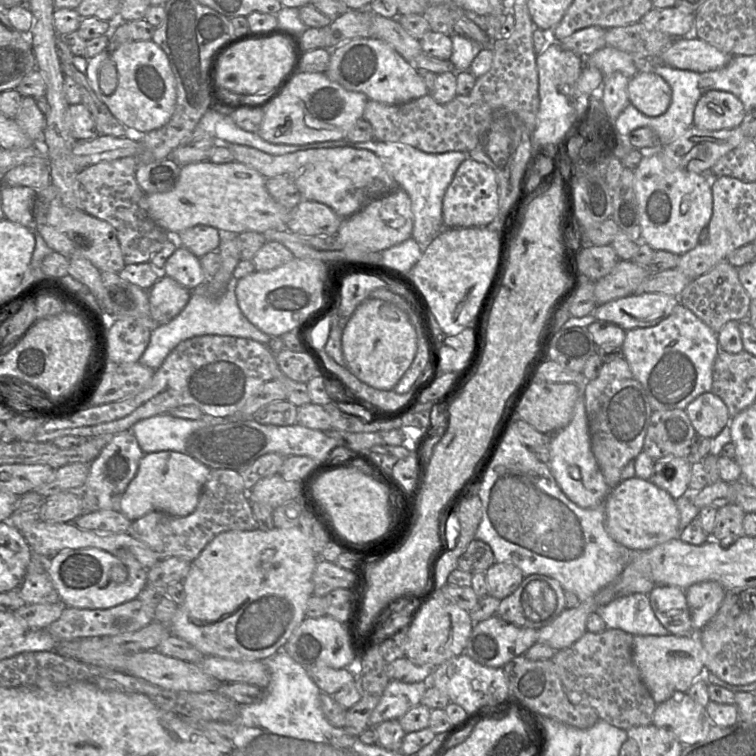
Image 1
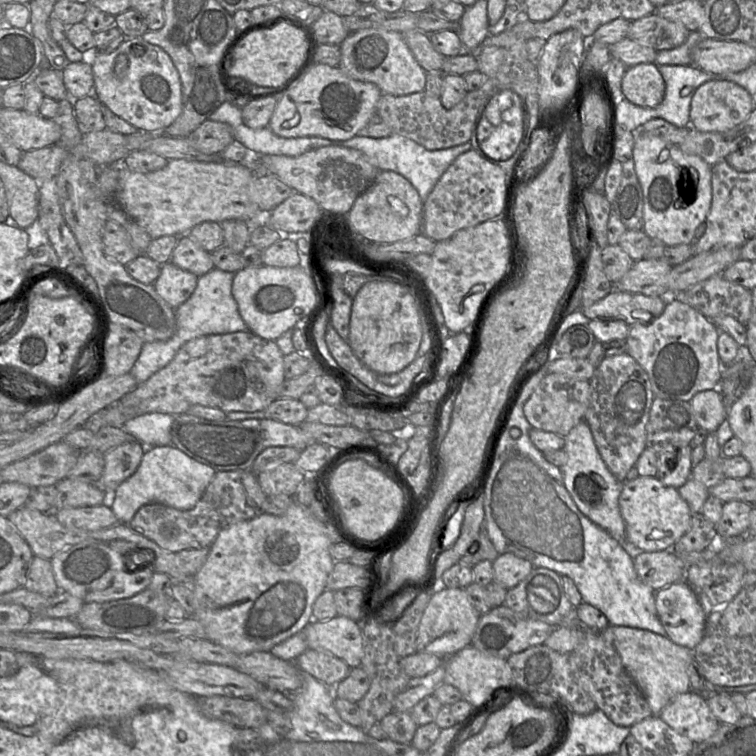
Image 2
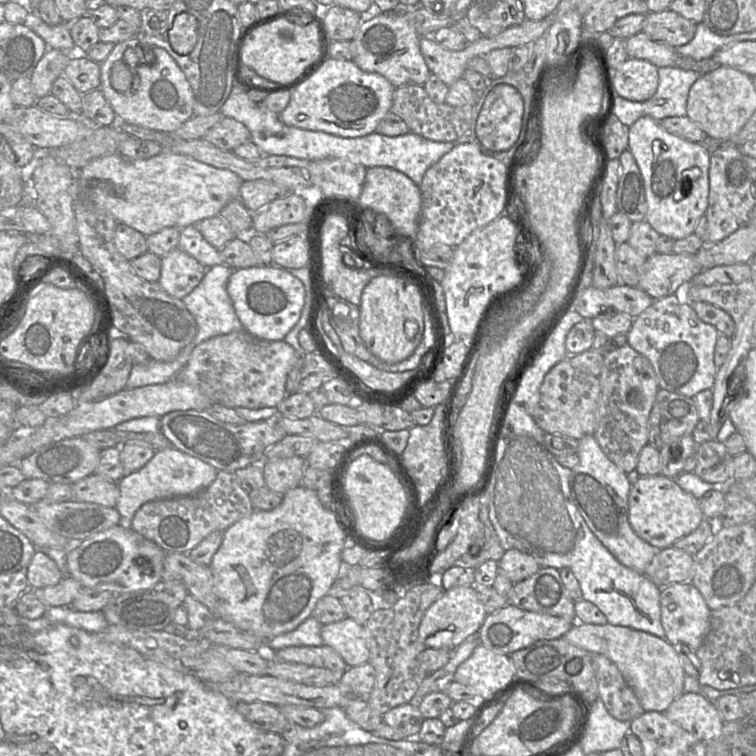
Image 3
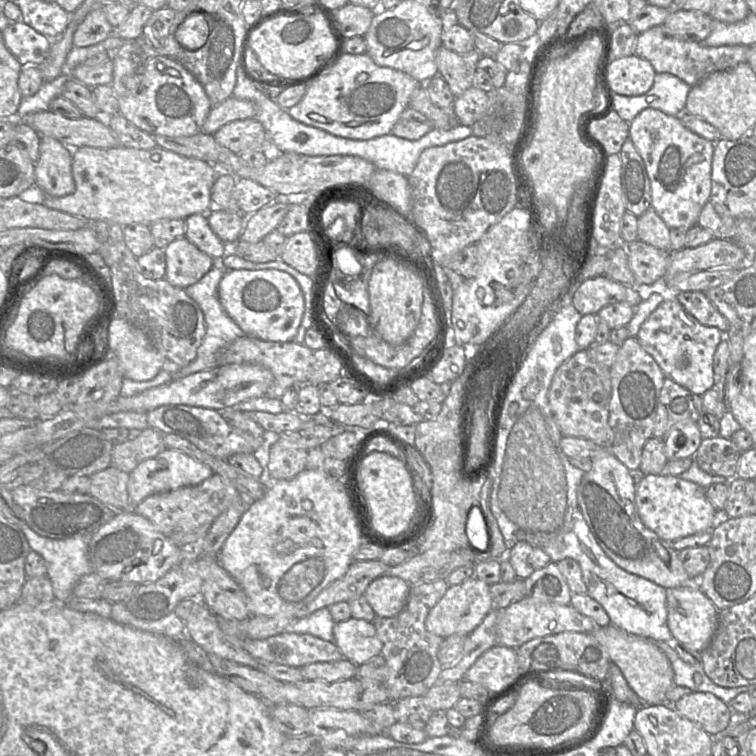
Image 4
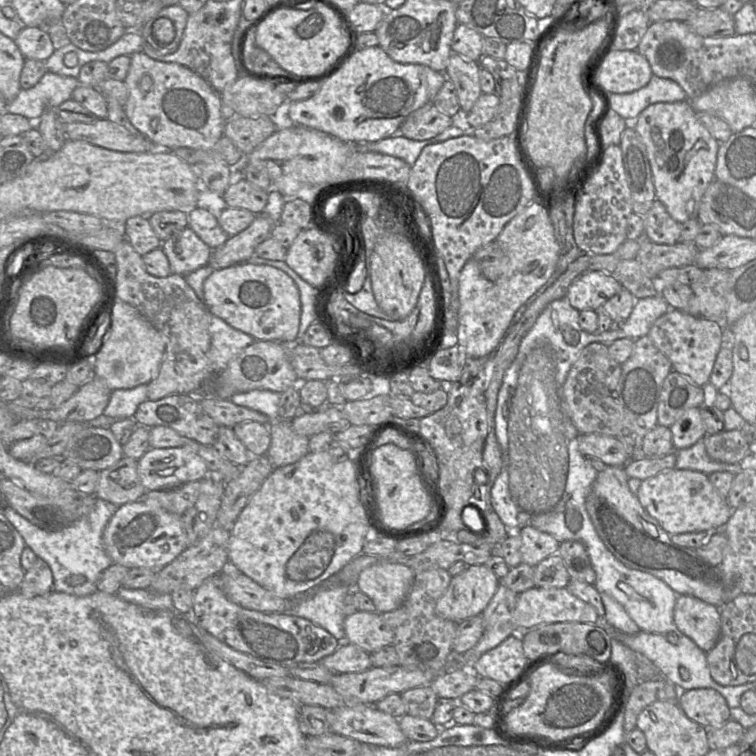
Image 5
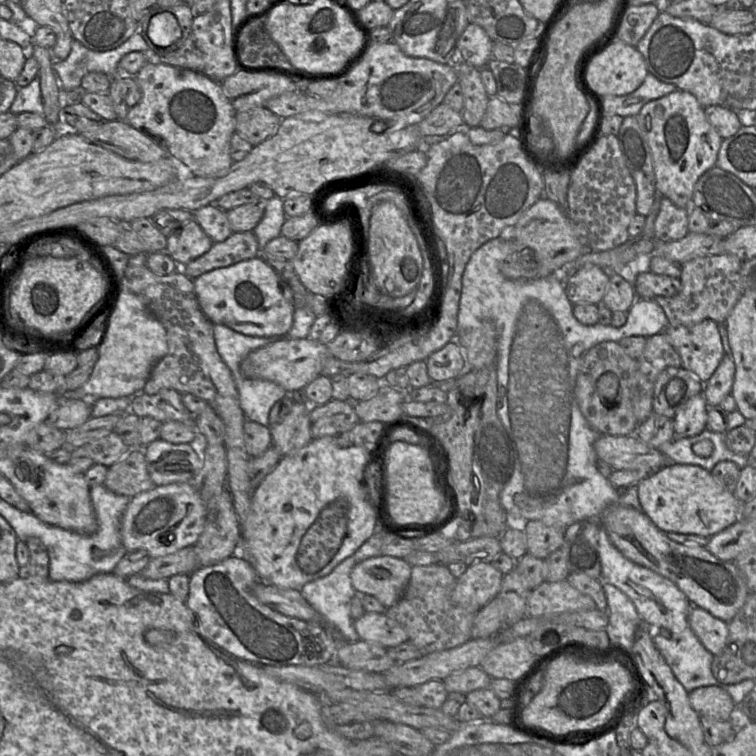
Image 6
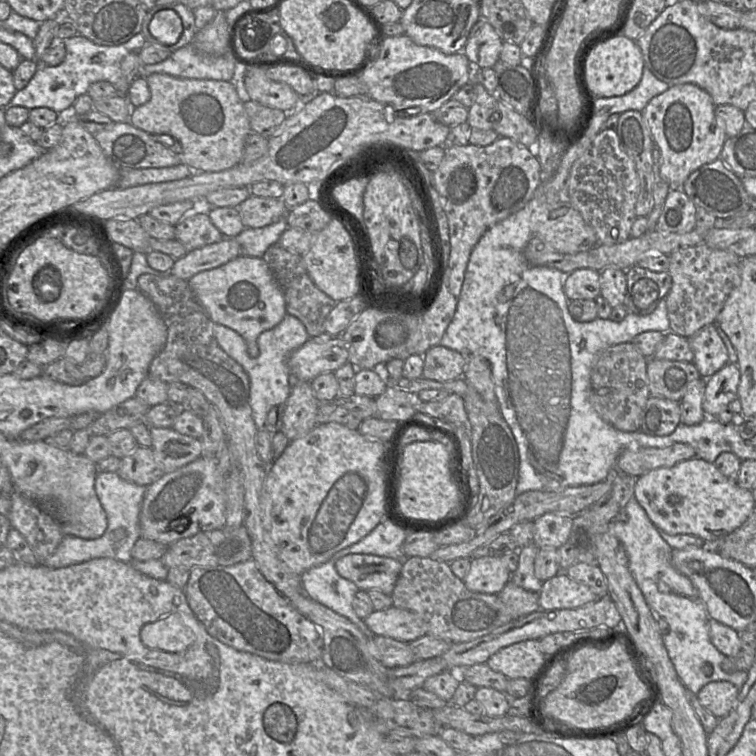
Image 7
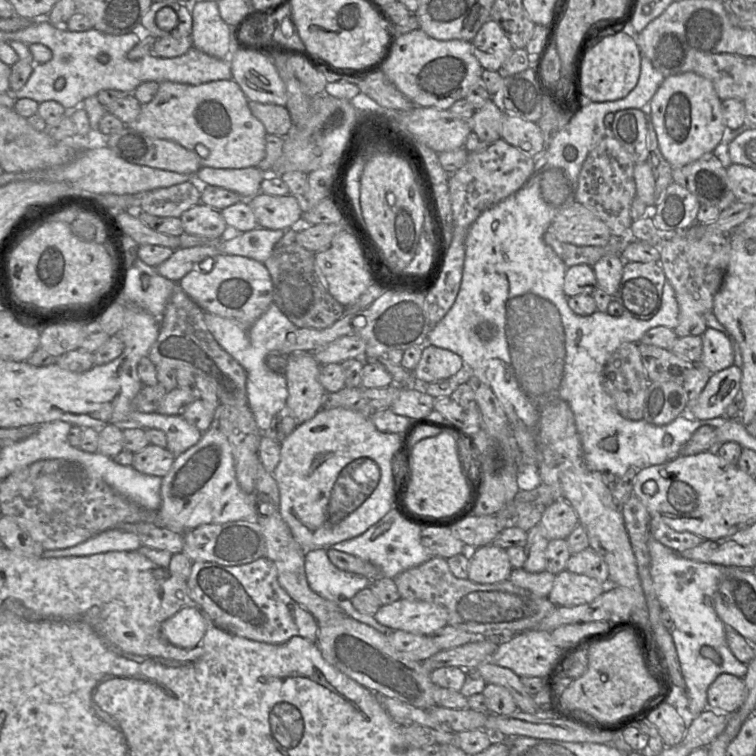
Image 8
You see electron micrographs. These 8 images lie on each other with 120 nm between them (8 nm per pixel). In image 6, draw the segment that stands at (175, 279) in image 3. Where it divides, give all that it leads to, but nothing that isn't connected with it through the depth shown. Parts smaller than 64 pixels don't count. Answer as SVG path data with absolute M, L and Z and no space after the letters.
M194 218L183 223L167 238L165 252L179 265L205 254L214 244Z

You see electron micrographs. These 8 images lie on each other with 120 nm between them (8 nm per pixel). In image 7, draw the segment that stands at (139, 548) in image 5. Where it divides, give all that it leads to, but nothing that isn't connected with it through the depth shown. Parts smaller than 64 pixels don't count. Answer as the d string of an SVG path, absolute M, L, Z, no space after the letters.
M200 456L146 487L140 511L141 538L170 546L199 532L223 528L225 517L226 498L217 480L216 457Z

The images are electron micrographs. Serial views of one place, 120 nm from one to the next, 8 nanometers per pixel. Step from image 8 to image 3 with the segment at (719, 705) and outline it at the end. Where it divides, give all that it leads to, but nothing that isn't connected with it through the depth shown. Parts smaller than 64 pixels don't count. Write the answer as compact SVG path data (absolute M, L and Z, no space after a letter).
M684 692L663 713L704 742L718 737L725 723L713 702L703 693Z

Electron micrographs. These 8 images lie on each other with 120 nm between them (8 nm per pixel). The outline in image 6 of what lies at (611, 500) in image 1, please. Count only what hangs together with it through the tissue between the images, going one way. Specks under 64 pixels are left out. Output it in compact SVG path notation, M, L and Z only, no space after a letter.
M668 463L637 484L642 511L664 533L694 534L710 538L735 523L740 517L742 503L733 492L724 489L707 471L697 465Z

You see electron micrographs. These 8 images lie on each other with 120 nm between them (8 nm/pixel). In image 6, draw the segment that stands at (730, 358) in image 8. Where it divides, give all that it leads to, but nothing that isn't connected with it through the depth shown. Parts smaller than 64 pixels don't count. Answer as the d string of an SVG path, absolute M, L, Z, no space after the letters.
M705 319L692 326L668 324L661 333L666 334L669 343L679 354L682 361L681 367L691 372L702 383L709 380L725 355L718 323L711 319Z

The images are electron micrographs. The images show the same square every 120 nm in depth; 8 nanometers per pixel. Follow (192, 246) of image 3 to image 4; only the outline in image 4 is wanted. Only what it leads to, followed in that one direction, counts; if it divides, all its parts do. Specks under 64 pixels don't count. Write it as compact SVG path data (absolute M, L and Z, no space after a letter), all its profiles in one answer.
M192 214L185 219L185 235L191 243L213 259L220 260L229 251L224 243L210 228L206 214Z

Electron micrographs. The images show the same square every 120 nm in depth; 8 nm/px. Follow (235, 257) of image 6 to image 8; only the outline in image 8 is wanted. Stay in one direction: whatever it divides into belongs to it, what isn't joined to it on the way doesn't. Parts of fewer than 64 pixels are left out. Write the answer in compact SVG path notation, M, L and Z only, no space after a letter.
M202 245L189 248L175 249L173 254L164 262L156 266L156 271L163 277L179 283L179 281L191 270L196 264L201 263L206 258L214 258L221 254L217 245Z

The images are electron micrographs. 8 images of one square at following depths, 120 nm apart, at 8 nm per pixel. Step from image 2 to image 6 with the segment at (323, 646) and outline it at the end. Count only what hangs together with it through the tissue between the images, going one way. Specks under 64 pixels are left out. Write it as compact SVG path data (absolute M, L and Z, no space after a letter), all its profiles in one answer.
M365 612L354 620L354 628L361 640L374 642L385 648L408 640L405 629L386 612Z

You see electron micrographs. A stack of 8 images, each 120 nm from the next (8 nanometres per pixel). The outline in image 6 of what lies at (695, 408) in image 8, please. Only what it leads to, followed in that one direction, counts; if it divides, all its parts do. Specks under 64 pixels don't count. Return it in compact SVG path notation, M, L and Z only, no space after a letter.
M724 355L719 366L706 383L702 383L702 393L708 406L719 406L731 393L736 367L732 356Z

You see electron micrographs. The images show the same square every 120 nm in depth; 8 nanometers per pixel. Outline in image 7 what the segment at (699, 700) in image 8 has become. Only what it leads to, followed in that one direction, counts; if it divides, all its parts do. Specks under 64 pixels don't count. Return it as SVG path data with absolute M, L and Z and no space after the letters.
M632 497L624 509L619 513L618 517L609 523L608 531L618 538L624 546L628 557L629 570L648 606L652 609L657 618L664 618L670 626L669 633L663 636L663 643L683 685L695 695L705 685L713 681L725 680L741 688L747 681L748 671L740 670L728 673L721 669L723 661L729 659L729 657L718 651L710 640L710 618L706 606L691 581L673 567L671 556L674 549L665 542L659 529L651 522L645 510L640 506L635 497Z

